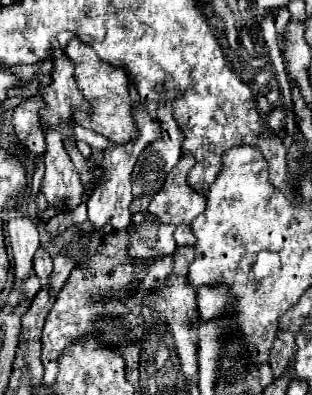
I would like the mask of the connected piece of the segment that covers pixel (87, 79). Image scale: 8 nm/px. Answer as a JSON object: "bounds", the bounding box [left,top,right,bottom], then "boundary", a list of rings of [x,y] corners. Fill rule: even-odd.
{"bounds":[64,37,136,143],"boundary":[[[76,37],[66,45],[64,53],[74,63],[74,77],[76,77],[78,89],[82,91],[84,99],[90,103],[90,111],[88,111],[90,119],[76,119],[76,123],[82,123],[82,127],[94,129],[98,135],[110,139],[112,143],[126,143],[132,137],[136,137],[136,125],[132,119],[132,103],[128,95],[130,79],[124,73],[124,69],[118,69],[100,61],[96,53],[92,51],[92,47],[86,47]]]}

